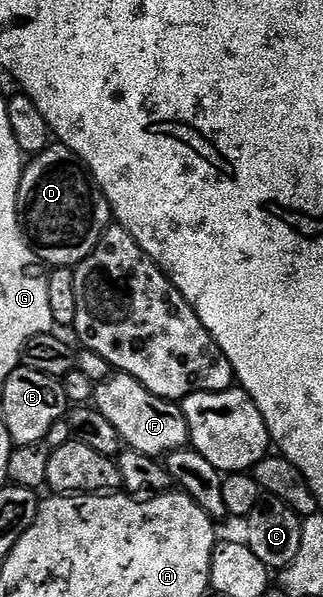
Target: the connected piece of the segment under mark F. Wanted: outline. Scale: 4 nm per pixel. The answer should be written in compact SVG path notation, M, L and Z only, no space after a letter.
M115 372L106 381L97 382L92 405L116 427L116 435L120 435L127 450L162 459L190 445L190 432L181 404L152 395L152 391L132 375Z

